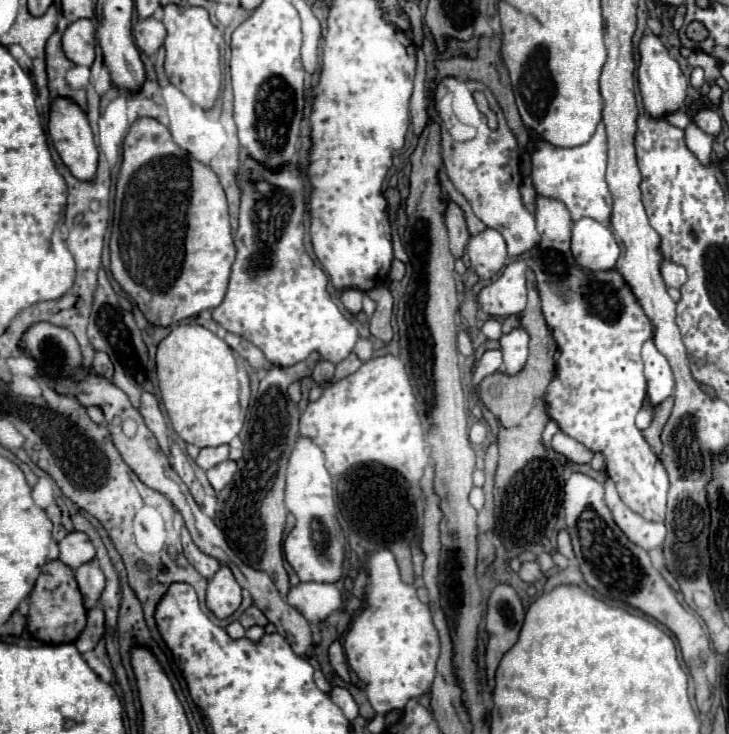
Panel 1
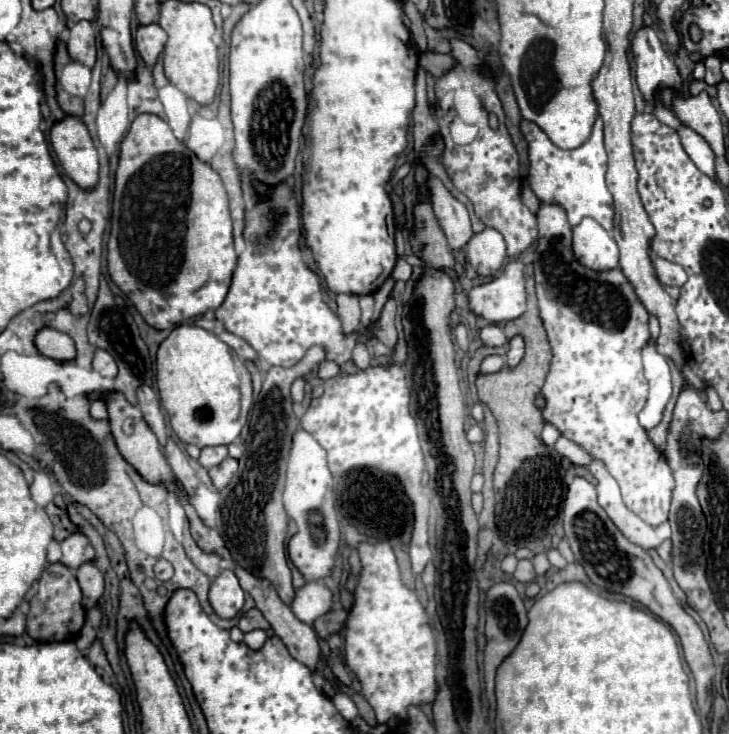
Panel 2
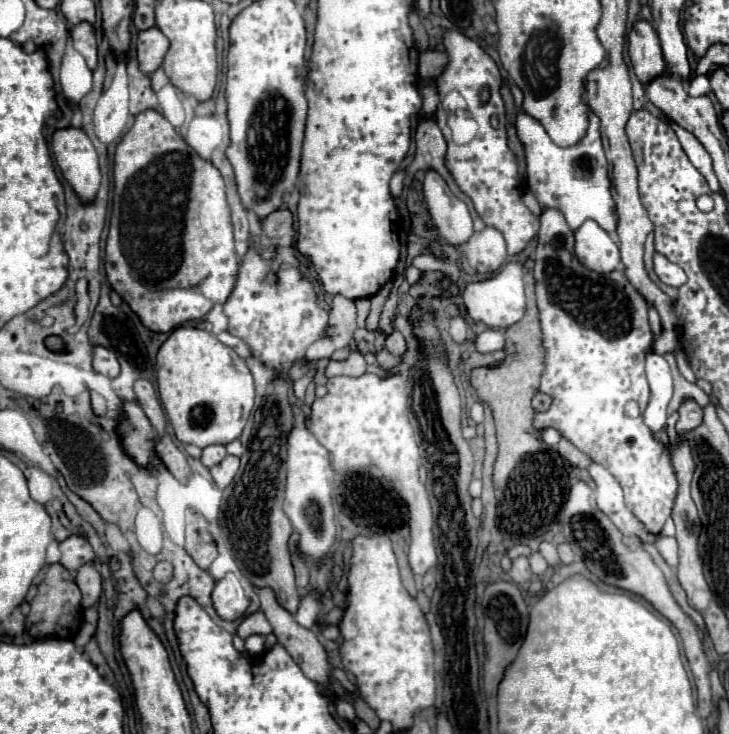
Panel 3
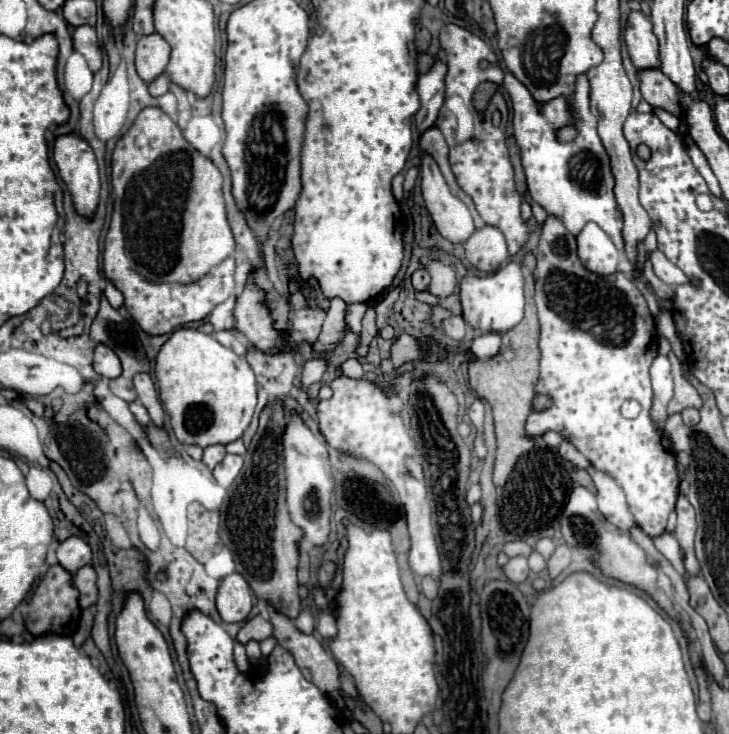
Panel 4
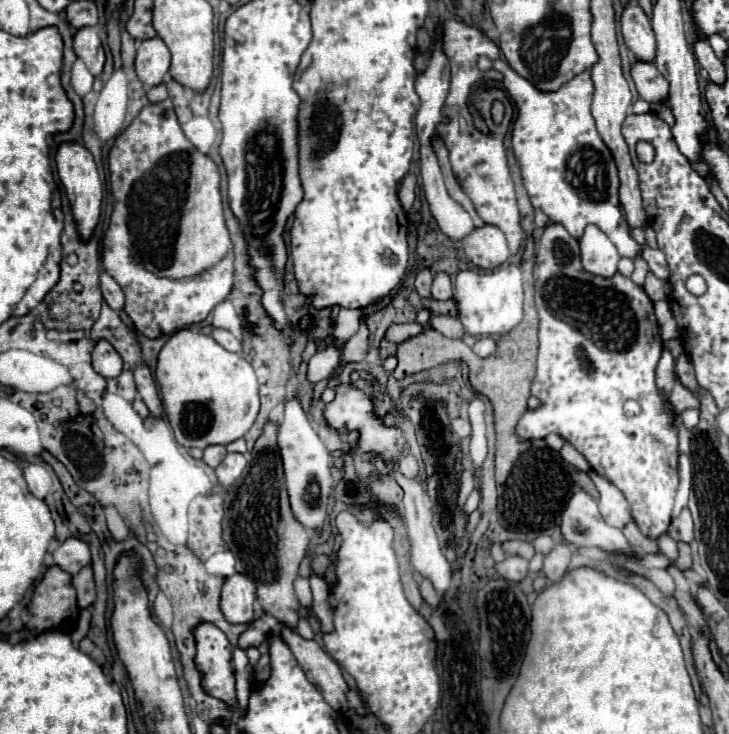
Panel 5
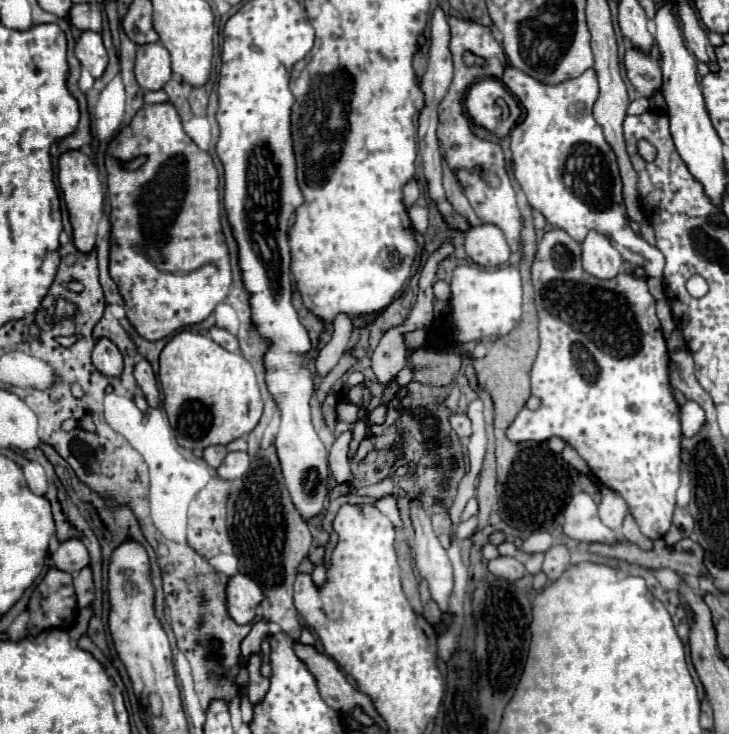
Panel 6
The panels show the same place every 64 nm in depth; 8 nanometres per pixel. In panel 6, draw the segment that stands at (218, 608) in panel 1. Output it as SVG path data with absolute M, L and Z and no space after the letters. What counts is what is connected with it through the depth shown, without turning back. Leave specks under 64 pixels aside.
M236 574L228 582L228 612L238 624L250 624L256 616L256 608L264 600L262 588L246 574Z

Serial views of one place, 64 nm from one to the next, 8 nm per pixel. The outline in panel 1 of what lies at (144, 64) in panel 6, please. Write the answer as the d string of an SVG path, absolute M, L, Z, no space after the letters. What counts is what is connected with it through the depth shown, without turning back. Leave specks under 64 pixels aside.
M148 18L146 22L138 22L134 26L134 40L136 46L146 54L146 56L154 56L158 52L158 48L164 44L166 38L166 28L158 18Z

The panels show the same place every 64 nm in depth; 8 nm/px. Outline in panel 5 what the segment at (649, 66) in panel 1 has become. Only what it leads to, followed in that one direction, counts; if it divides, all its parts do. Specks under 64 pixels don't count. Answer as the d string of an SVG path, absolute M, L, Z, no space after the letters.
M632 2L624 6L620 28L624 42L634 52L638 60L652 60L656 54L656 38L650 26L650 18L644 14L640 6L634 6Z

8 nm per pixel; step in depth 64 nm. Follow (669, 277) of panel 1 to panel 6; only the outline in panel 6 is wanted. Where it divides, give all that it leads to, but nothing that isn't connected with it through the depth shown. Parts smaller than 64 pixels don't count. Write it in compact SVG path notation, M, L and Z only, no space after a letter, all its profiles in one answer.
M508 66L504 70L502 82L508 86L508 90L520 100L522 108L526 110L524 120L510 134L510 150L514 158L514 176L520 188L524 190L530 206L542 212L542 216L550 226L564 230L576 242L582 242L590 230L596 230L608 236L612 244L618 248L618 252L622 254L624 262L644 268L646 276L660 278L664 270L664 256L656 246L650 246L644 238L634 234L634 230L630 228L624 198L622 198L622 180L620 180L616 156L604 138L602 126L592 116L592 106L598 98L598 78L594 68L588 68L578 78L552 86L528 76L526 72L514 66Z

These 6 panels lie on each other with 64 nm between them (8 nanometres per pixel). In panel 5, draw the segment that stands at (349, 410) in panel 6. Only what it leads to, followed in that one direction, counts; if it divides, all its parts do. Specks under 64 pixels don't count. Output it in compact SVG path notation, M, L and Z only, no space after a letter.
M340 384L336 388L336 398L334 402L326 404L326 412L324 412L328 424L338 430L338 432L348 432L348 430L358 430L360 432L360 440L358 440L358 446L362 452L366 450L376 450L382 454L382 458L386 462L392 462L398 458L398 452L402 450L404 446L404 436L398 428L386 428L382 424L382 420L378 416L372 414L372 402L370 402L370 396L362 394L360 390L352 388L350 384Z

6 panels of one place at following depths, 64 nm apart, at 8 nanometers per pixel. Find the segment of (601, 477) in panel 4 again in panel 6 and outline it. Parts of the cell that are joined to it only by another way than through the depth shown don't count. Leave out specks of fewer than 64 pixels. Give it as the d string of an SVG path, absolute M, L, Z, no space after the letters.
M600 486L600 494L602 494L602 502L598 506L598 514L600 520L612 528L614 532L618 532L622 528L622 520L628 514L628 506L624 502L624 498L620 494L616 494L614 490Z

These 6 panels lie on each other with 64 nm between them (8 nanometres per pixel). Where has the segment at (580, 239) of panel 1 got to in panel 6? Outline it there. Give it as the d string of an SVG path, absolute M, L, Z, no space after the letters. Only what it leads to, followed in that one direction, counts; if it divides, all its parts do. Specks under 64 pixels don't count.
M590 232L582 244L584 270L596 278L612 280L622 268L620 252L610 244L610 240L598 232Z

